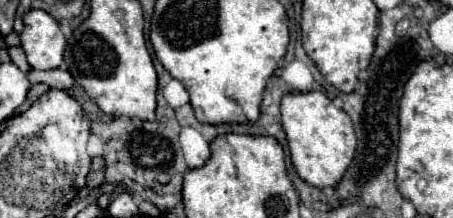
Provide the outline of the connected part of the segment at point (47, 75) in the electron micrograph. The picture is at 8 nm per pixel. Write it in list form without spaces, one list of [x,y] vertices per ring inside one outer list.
[[[56,68],[56,70],[30,70],[28,80],[32,84],[44,82],[50,88],[62,88],[62,90],[68,90],[74,84],[74,78],[70,76],[70,72],[62,70],[62,68]]]

